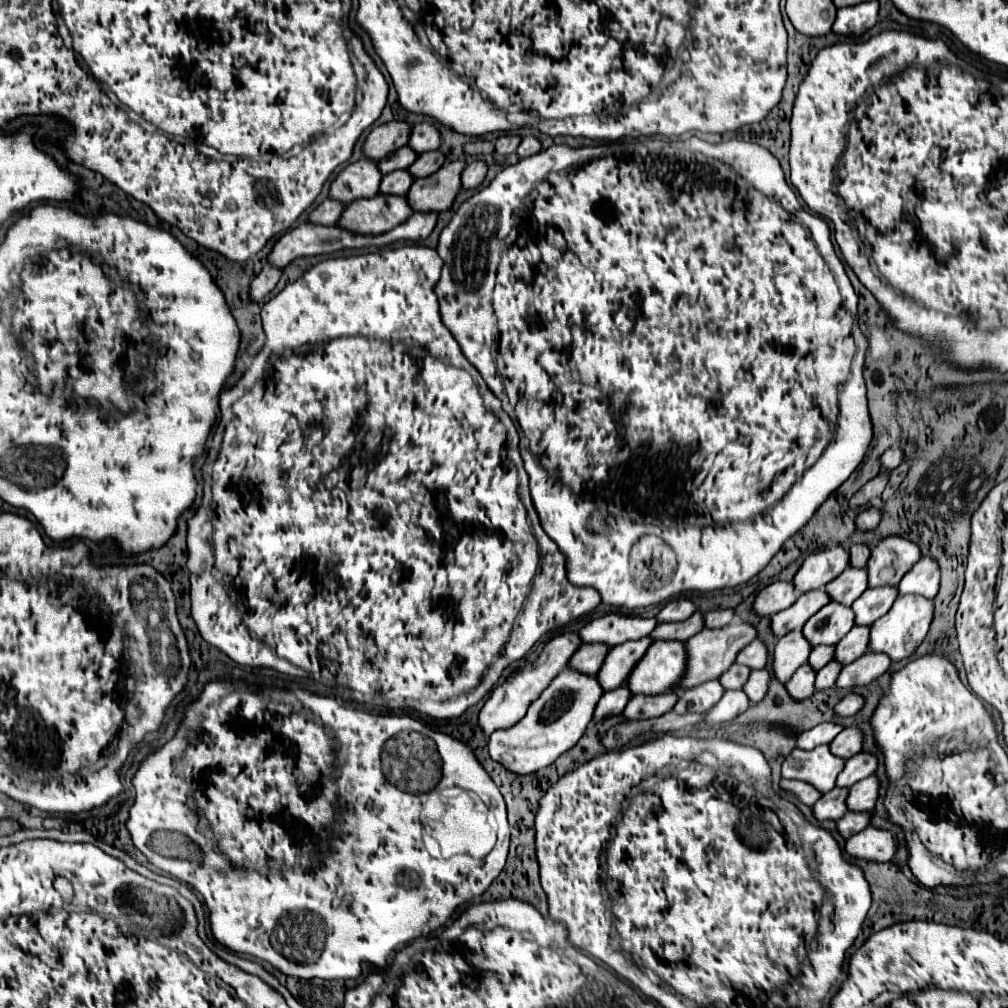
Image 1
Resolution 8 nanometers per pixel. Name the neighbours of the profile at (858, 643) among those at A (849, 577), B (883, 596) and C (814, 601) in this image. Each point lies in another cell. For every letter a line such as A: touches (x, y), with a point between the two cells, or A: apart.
A: apart
B: touches (861, 625)
C: apart

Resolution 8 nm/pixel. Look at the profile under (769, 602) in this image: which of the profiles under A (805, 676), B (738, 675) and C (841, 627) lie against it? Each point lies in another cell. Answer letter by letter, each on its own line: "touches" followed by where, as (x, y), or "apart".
A: apart
B: apart
C: apart

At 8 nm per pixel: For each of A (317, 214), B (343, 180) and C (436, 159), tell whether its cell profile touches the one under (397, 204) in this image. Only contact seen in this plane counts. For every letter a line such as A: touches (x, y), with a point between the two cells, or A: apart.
A: touches (340, 214)
B: touches (361, 198)
C: apart

